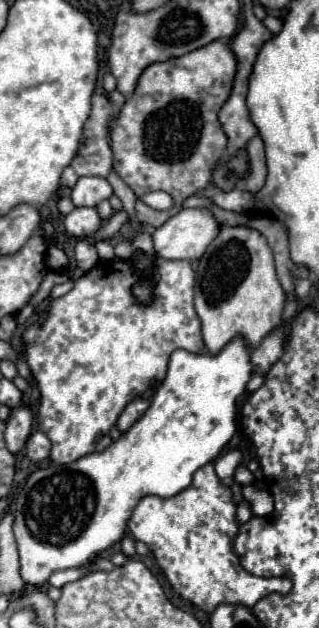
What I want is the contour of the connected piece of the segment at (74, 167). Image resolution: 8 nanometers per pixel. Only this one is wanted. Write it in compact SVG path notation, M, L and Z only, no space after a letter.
M94 93L91 99L91 113L86 127L84 127L84 137L80 143L78 155L72 159L72 163L64 169L60 185L66 189L72 189L80 177L86 175L96 175L96 177L108 177L112 169L112 151L109 145L109 130L112 126L112 119L118 114L119 108L115 107L108 98L102 94Z

